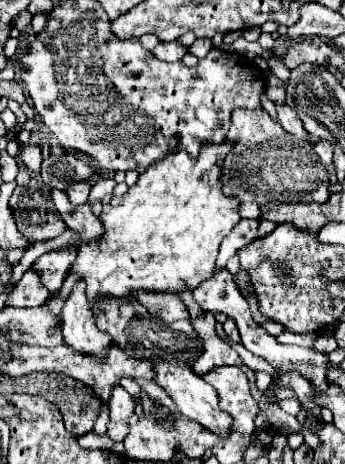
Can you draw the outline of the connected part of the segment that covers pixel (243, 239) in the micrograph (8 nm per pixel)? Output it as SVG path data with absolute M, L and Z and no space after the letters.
M240 220L232 232L224 238L224 242L220 244L220 254L216 260L216 266L226 266L228 258L236 254L236 250L240 250L242 246L246 246L252 238L256 238L256 224L258 220Z

